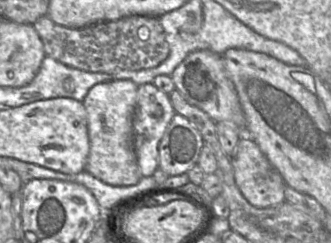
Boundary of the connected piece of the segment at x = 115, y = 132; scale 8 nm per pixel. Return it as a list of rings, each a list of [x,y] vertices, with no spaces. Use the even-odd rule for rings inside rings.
[[[114,80],[94,85],[83,105],[87,112],[90,151],[84,170],[112,186],[132,186],[143,177],[134,147],[133,119],[138,85],[132,80]]]

